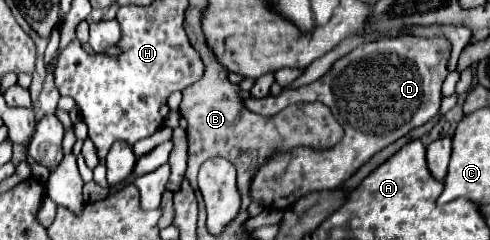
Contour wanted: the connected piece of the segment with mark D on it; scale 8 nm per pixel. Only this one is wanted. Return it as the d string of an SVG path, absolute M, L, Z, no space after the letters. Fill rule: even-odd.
M406 35L380 39L356 47L332 65L336 67L334 99L332 71L302 89L284 89L278 97L246 97L242 103L258 115L276 115L292 103L318 99L332 109L332 115L344 127L344 137L334 145L334 151L296 147L266 159L250 183L252 201L264 201L266 205L272 205L272 209L286 209L310 191L334 189L350 179L374 153L432 119L442 105L442 83L448 75L450 51L452 45L444 37L424 39Z

